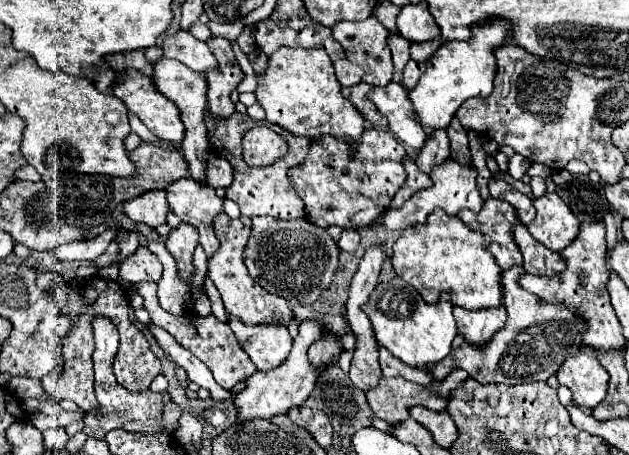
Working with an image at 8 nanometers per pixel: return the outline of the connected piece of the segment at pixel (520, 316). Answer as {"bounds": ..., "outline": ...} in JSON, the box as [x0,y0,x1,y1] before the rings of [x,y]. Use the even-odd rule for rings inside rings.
{"bounds":[427,266,583,384],"outline":[[[521,266],[503,272],[507,306],[505,326],[499,328],[495,336],[483,346],[463,342],[459,348],[453,348],[445,360],[437,364],[427,364],[427,372],[431,372],[435,382],[443,382],[455,368],[465,370],[479,384],[523,384],[547,380],[553,372],[559,370],[567,356],[581,350],[583,320],[579,320],[579,316],[573,316],[565,308],[543,304],[543,300],[519,288],[517,280],[521,274]]]}

